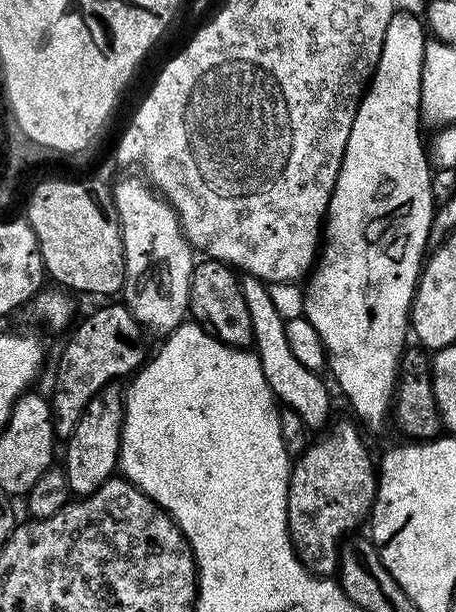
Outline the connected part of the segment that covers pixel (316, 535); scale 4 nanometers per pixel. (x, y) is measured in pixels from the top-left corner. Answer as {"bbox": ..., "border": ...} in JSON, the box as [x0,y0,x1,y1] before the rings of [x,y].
{"bbox":[287,421,377,578],"border":[[[354,421],[351,422],[339,422],[335,427],[332,425],[324,438],[319,438],[316,442],[314,439],[307,449],[294,459],[287,485],[287,531],[295,554],[308,572],[321,578],[330,578],[338,571],[341,540],[358,531],[355,529],[358,528],[359,521],[362,518],[364,521],[370,515],[371,505],[375,502],[377,466],[376,463],[375,466],[371,463],[371,454],[359,435],[360,427]]]}

